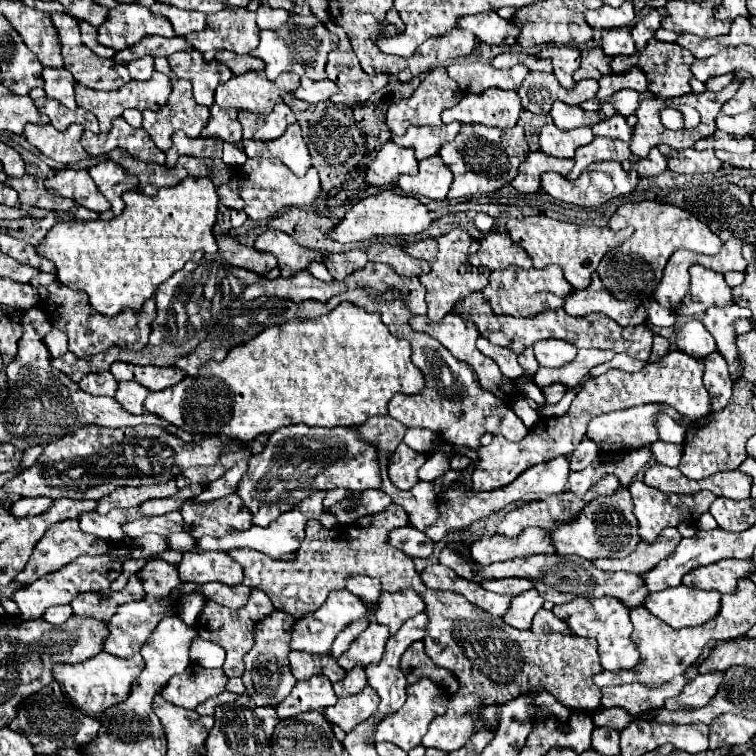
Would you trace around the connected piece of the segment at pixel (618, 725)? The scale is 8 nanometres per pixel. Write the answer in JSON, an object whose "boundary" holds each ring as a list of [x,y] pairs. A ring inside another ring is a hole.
{"boundary":[[[612,707],[612,709],[604,709],[600,713],[594,713],[592,721],[594,721],[596,727],[612,727],[612,729],[622,731],[626,725],[630,725],[630,723],[642,719],[642,717],[644,717],[644,713],[638,715],[638,717],[630,717],[630,713],[626,713],[626,709]]]}

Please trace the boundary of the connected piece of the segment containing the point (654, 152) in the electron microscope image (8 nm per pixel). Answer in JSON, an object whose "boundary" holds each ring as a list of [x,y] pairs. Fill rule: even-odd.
{"boundary":[[[658,147],[650,149],[650,155],[644,157],[644,159],[640,159],[640,161],[636,163],[636,171],[638,171],[640,175],[658,175],[658,173],[662,173],[666,167],[668,167],[668,157],[664,157],[664,155],[658,151]]]}

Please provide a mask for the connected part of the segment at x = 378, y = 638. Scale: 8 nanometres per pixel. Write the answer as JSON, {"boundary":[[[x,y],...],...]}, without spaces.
{"boundary":[[[372,621],[368,625],[366,631],[360,633],[360,637],[356,637],[350,647],[338,657],[338,665],[342,669],[352,669],[354,665],[368,665],[368,663],[378,663],[382,653],[384,653],[384,645],[388,641],[388,629],[386,625],[378,625],[376,621]]]}

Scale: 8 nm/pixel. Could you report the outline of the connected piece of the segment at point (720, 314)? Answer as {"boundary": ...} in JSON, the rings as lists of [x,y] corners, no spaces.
{"boundary":[[[728,305],[726,309],[708,309],[702,323],[706,325],[706,329],[712,333],[712,337],[716,339],[716,347],[718,351],[726,357],[728,367],[730,367],[730,375],[732,379],[736,379],[740,375],[740,367],[738,367],[738,353],[736,353],[736,335],[732,329],[732,321],[736,317],[748,317],[750,309],[740,307],[740,305]]]}

